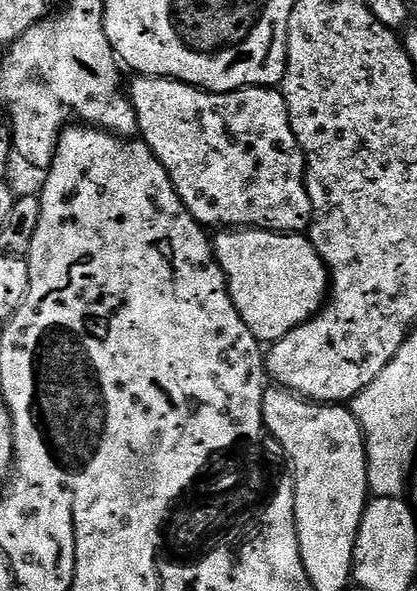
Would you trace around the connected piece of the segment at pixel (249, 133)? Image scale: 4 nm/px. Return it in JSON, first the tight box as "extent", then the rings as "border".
{"extent":[127,76,313,234],"border":[[[164,76],[132,77],[134,80],[127,84],[127,95],[133,104],[137,115],[137,127],[140,139],[159,158],[161,165],[167,170],[179,198],[187,206],[187,210],[202,226],[221,224],[222,229],[236,230],[238,228],[265,228],[268,232],[296,232],[305,234],[309,231],[309,224],[313,220],[311,198],[307,194],[305,185],[305,151],[299,146],[297,136],[291,130],[289,111],[284,96],[276,87],[271,88],[240,88],[234,92],[206,92],[203,88],[196,88],[178,80],[166,80]]]}

